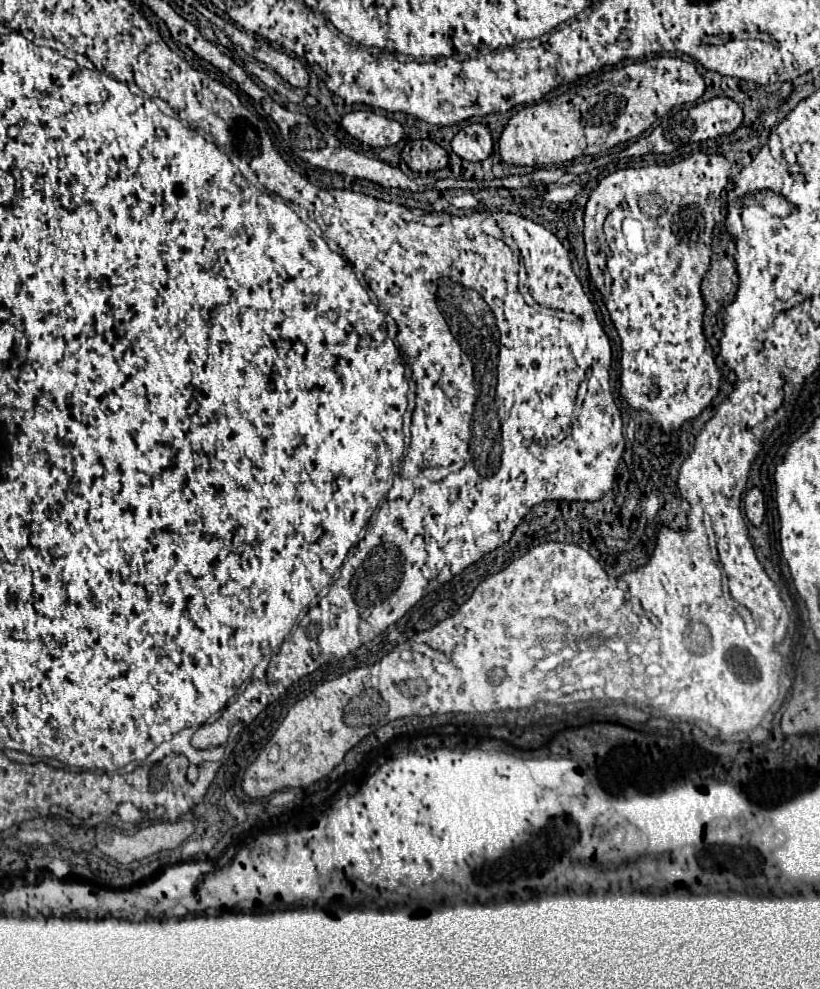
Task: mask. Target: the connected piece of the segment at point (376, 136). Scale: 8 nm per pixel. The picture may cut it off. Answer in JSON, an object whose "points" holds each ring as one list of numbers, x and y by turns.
{"points":[[352,111,342,117,342,127,368,147,390,147,396,145,404,131,394,119,378,115,374,111]]}

